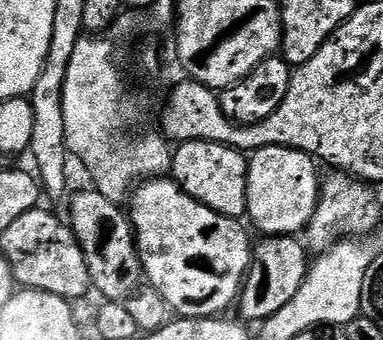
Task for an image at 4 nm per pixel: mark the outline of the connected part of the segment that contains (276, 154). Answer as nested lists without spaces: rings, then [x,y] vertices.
[[[264,147],[252,152],[249,159],[249,172],[247,173],[247,205],[249,206],[248,218],[253,218],[253,223],[262,232],[262,236],[292,235],[304,232],[317,208],[321,197],[319,175],[317,179],[318,160],[313,156],[303,153],[299,149],[290,147]]]

